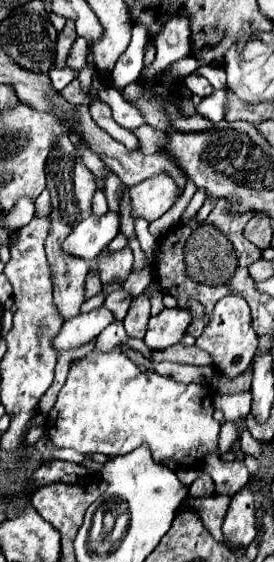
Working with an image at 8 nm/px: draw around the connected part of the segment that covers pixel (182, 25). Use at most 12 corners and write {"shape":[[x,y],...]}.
{"shape":[[186,16],[168,20],[152,38],[158,54],[146,74],[190,53],[192,26]]}

